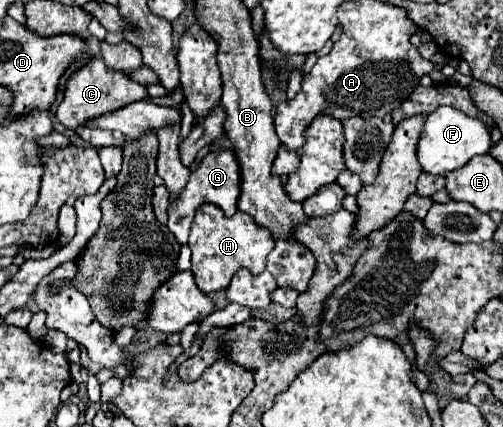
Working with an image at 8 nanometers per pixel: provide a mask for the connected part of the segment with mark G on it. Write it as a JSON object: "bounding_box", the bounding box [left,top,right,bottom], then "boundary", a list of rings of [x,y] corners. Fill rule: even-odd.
{"bounding_box":[167,148,241,244],"boundary":[[[217,148],[211,150],[197,166],[195,172],[191,172],[191,178],[187,182],[187,186],[183,188],[183,194],[179,196],[179,202],[169,204],[169,222],[167,228],[175,234],[175,238],[179,240],[179,244],[185,244],[189,238],[189,228],[191,222],[195,218],[195,210],[205,204],[211,202],[215,206],[219,206],[227,216],[233,216],[237,212],[237,198],[241,194],[241,166],[237,162],[235,150],[233,148]]]}

